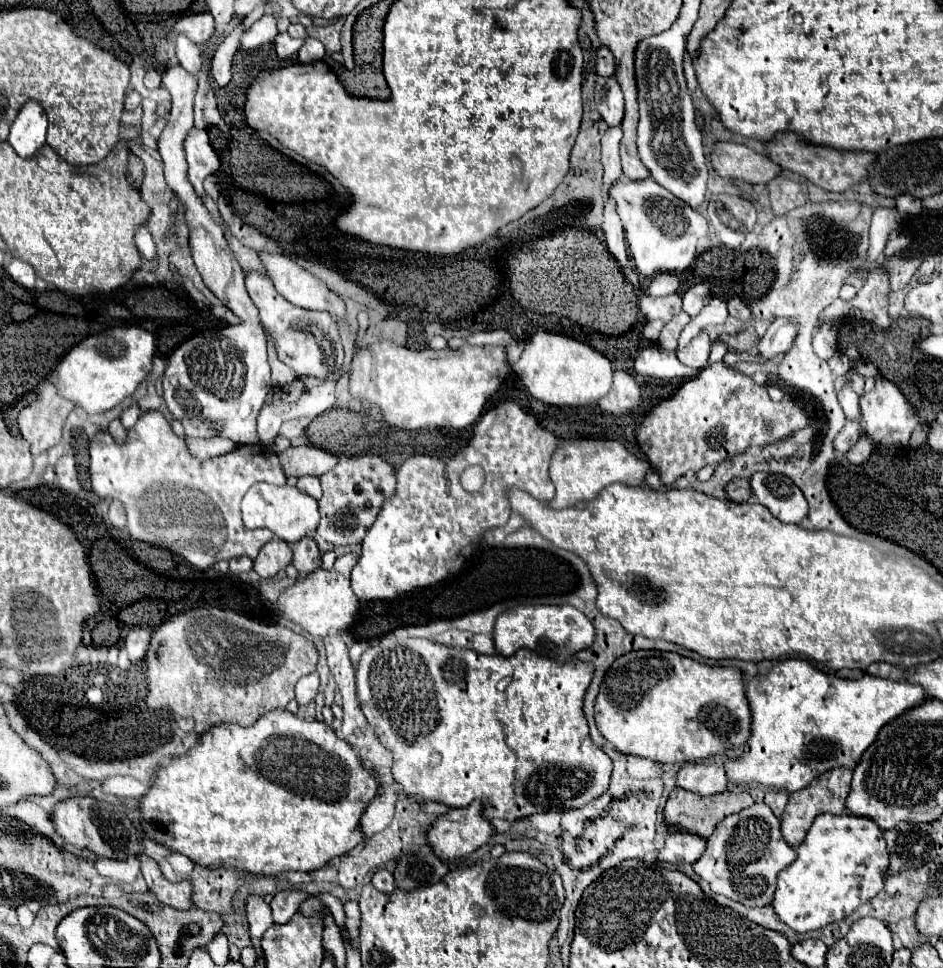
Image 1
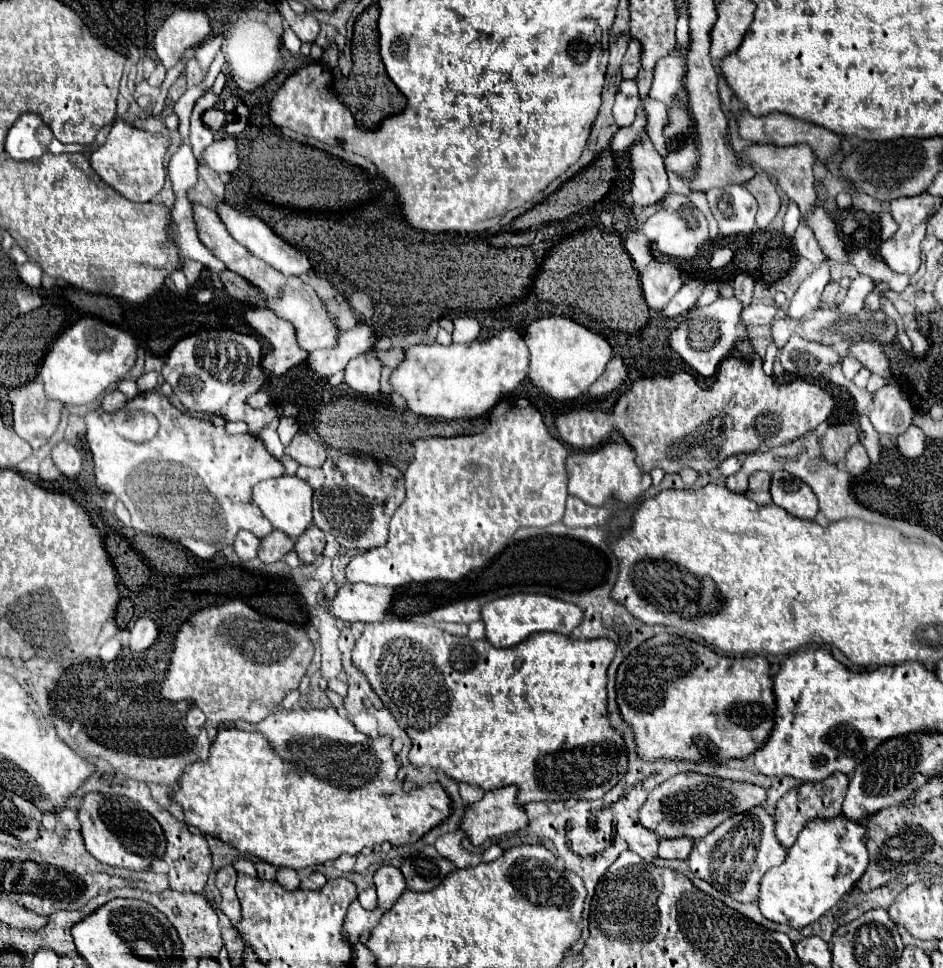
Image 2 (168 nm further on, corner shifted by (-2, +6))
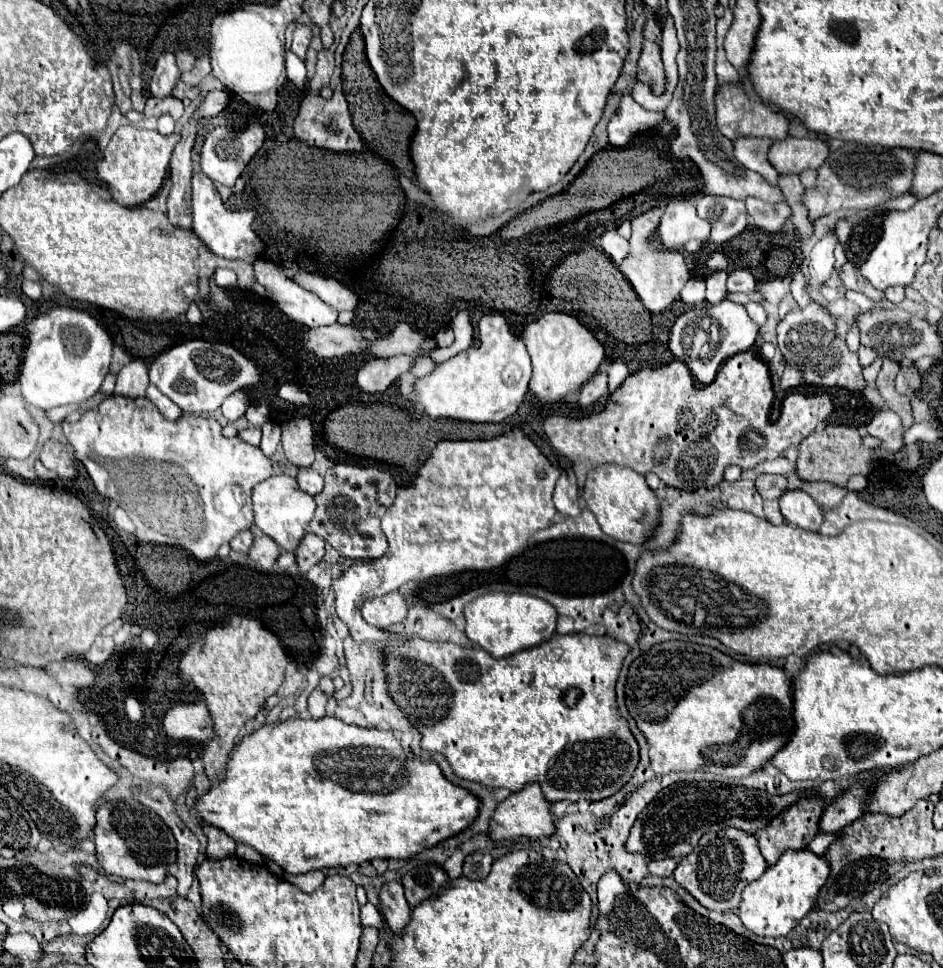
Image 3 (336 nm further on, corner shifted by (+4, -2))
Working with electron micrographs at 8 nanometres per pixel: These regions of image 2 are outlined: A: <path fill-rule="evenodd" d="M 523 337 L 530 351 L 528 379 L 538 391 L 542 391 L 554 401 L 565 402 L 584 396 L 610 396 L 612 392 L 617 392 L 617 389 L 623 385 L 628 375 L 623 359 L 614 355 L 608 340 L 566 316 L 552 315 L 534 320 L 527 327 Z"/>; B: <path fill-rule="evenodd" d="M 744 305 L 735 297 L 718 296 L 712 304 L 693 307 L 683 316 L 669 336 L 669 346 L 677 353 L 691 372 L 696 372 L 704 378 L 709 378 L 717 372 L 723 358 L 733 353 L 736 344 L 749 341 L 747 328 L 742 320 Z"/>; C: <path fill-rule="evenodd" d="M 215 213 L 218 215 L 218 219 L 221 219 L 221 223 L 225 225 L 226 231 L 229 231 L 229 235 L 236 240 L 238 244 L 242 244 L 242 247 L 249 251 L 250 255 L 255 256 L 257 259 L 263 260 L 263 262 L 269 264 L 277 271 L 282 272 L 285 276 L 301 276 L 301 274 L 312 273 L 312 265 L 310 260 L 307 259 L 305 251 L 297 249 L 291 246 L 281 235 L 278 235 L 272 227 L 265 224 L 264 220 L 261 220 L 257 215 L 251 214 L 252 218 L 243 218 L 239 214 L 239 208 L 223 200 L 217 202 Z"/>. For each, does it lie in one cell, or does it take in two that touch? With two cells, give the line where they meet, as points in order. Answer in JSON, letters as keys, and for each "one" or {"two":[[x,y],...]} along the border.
{"A":{"two":[[613,354],[608,360],[604,371],[588,388],[588,395]]},"B":"one","C":"one"}

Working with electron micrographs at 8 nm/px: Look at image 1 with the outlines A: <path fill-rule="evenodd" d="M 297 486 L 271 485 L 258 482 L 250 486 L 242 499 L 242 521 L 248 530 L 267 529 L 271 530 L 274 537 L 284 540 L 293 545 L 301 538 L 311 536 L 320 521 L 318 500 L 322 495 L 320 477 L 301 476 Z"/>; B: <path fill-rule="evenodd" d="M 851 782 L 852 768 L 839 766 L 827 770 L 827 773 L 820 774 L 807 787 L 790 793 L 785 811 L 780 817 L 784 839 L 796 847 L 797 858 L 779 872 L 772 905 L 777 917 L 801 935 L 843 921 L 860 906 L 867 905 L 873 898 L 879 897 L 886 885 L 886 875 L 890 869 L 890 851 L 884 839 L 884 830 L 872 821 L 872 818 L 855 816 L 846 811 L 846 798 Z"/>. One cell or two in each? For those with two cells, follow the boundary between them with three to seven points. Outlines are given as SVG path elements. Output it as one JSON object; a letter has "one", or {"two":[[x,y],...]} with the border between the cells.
{"A":{"two":[[296,486],[300,491],[310,495],[317,501]]},"B":{"two":[[846,812],[839,814],[830,812],[820,813],[813,820],[806,835],[796,847]]}}

